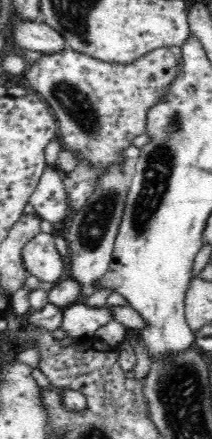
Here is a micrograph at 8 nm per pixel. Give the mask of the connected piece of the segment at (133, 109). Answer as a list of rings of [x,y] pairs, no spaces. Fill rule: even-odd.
[[[157,48],[129,65],[105,63],[73,49],[63,49],[53,53],[41,53],[31,63],[26,62],[22,74],[23,83],[31,91],[40,93],[55,115],[61,141],[64,143],[63,148],[72,150],[78,159],[90,161],[99,173],[101,168],[113,161],[121,161],[123,164],[124,159],[119,156],[119,151],[129,147],[137,135],[145,134],[147,111],[157,101],[161,101],[161,93],[175,79],[177,71],[177,58],[169,48]]]

